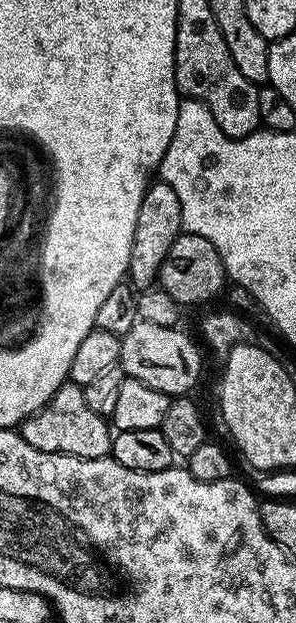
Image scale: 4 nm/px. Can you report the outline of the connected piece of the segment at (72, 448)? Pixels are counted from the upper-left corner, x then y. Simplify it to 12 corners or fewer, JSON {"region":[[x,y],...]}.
{"region":[[68,380],[19,432],[39,452],[108,458],[114,431]]}

